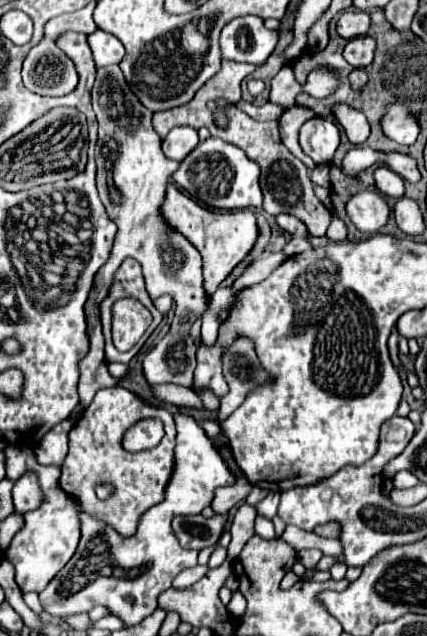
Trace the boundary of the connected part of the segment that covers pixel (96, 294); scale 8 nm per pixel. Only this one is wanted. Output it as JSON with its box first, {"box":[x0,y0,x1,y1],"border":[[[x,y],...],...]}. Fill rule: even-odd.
{"box":[74,66,208,422],"border":[[[118,66],[98,68],[96,84],[92,88],[92,104],[96,118],[100,122],[98,140],[98,192],[106,206],[106,214],[116,222],[118,234],[112,248],[112,256],[106,266],[96,274],[90,296],[84,304],[86,312],[86,334],[88,334],[88,354],[80,360],[80,380],[78,394],[82,412],[74,418],[78,422],[100,388],[116,386],[118,380],[108,372],[104,360],[104,336],[100,324],[100,304],[108,296],[114,282],[114,274],[124,262],[124,258],[136,258],[144,268],[144,278],[148,282],[148,294],[156,300],[162,294],[172,294],[176,300],[176,314],[194,322],[200,318],[208,306],[208,296],[202,288],[202,258],[186,236],[180,236],[162,216],[160,208],[166,200],[168,180],[180,164],[168,160],[160,148],[160,136],[152,128],[152,112],[142,106],[126,84],[122,70]]]}

